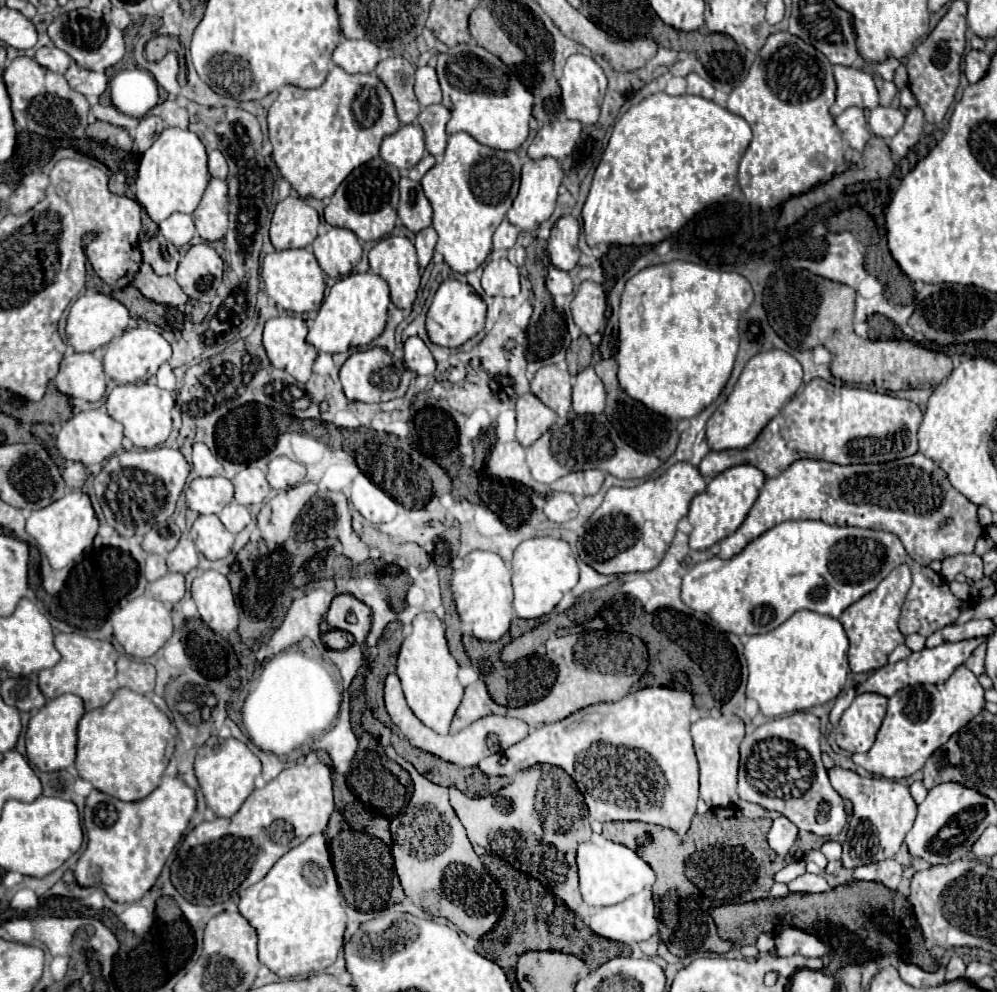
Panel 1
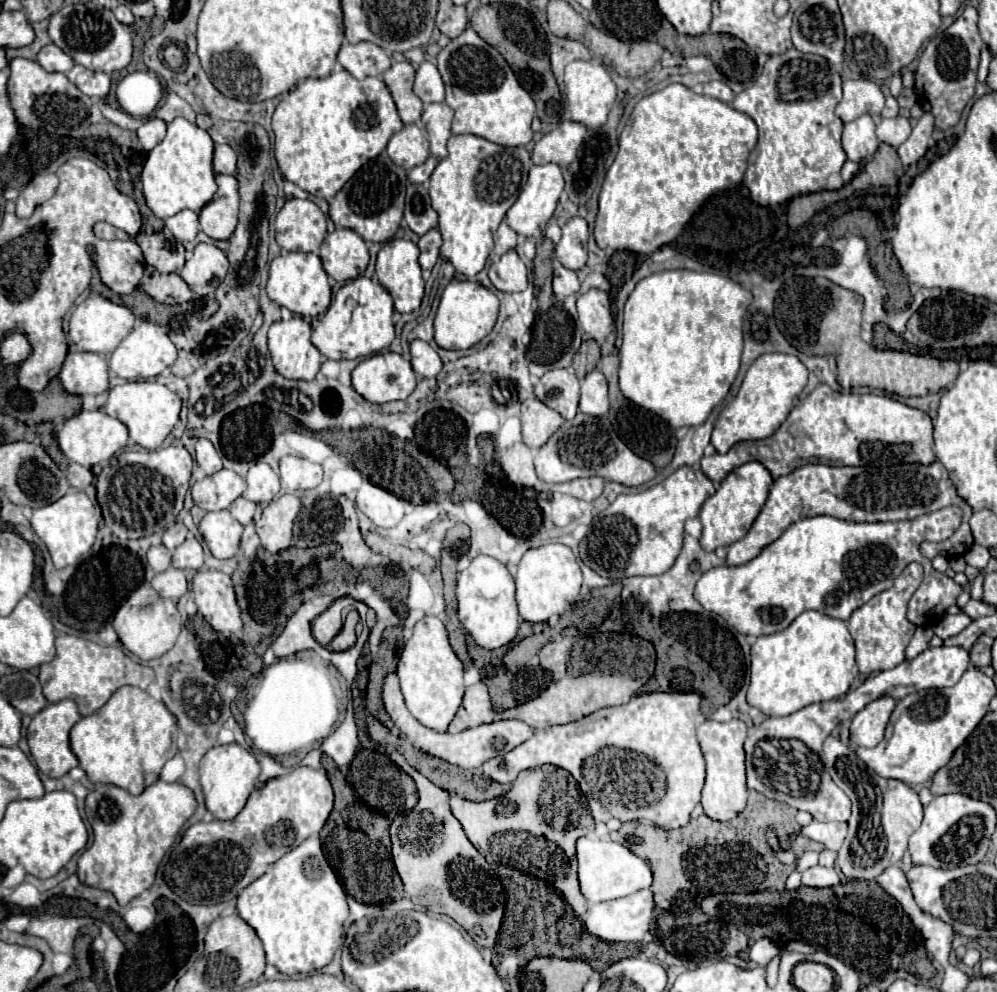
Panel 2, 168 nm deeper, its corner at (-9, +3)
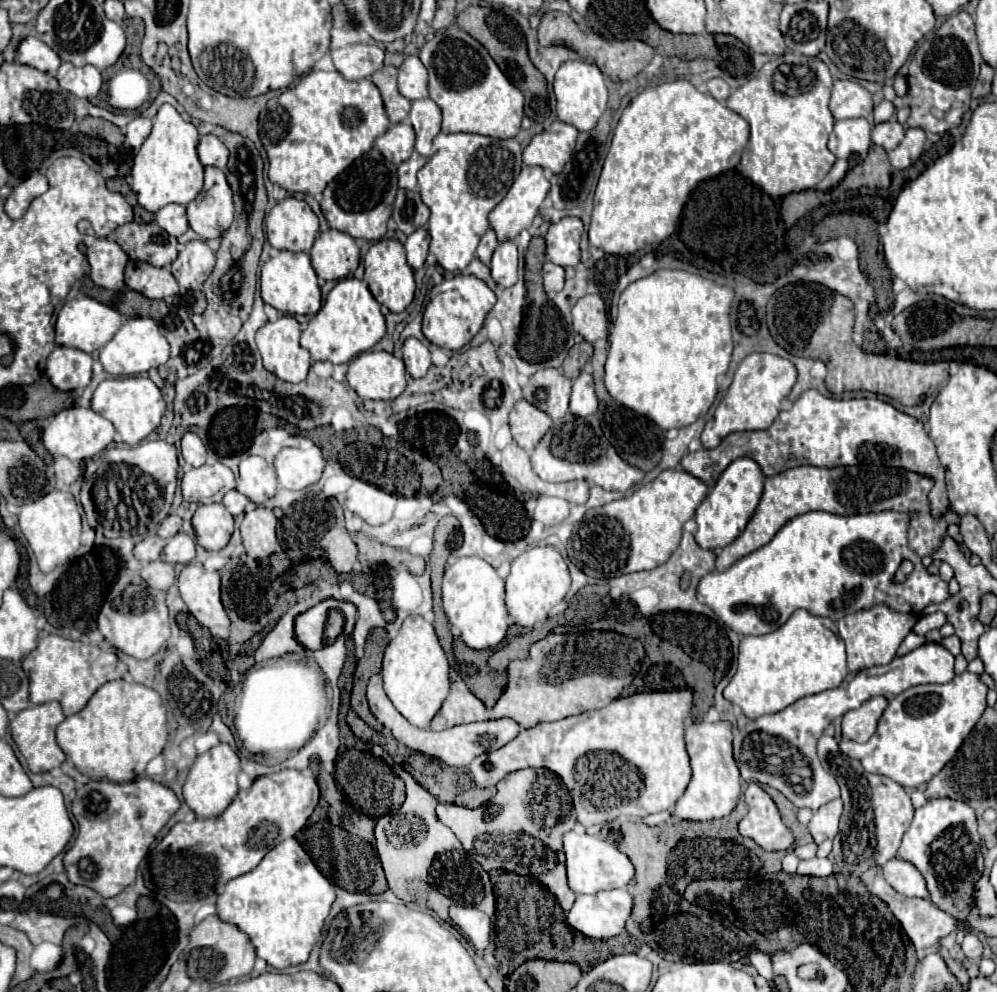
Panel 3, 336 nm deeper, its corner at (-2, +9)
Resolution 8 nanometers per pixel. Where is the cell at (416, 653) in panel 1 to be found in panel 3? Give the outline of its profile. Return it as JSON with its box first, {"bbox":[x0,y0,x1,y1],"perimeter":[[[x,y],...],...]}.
{"bbox":[381,616,451,728],"perimeter":[[[423,616],[405,618],[399,634],[389,642],[381,676],[385,682],[385,692],[395,708],[417,728],[429,728],[431,718],[443,706],[451,680],[449,680],[449,662],[437,640],[435,628]]]}

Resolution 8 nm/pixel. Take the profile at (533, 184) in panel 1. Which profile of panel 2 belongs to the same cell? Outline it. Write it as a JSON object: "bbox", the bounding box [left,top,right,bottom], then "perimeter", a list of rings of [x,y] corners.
{"bbox":[506,164,564,238],"perimeter":[[[544,164],[544,166],[532,166],[526,186],[522,188],[518,200],[512,204],[512,208],[506,212],[506,224],[520,236],[526,238],[538,238],[542,236],[542,230],[550,216],[554,214],[554,208],[558,204],[558,198],[564,190],[564,178],[562,170],[556,164]]]}

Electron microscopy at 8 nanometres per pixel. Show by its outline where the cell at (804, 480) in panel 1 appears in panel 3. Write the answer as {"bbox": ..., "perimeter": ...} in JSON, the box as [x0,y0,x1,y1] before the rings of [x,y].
{"bbox":[717,466,961,570],"perimeter":[[[797,466],[789,468],[781,474],[769,476],[765,480],[765,490],[761,502],[751,516],[743,534],[727,544],[717,556],[717,570],[729,568],[739,558],[751,554],[753,550],[765,546],[777,530],[791,518],[811,512],[811,510],[825,510],[831,514],[867,514],[867,512],[883,512],[883,510],[897,510],[897,512],[911,512],[915,518],[909,524],[909,546],[919,556],[933,556],[939,550],[943,538],[947,538],[947,528],[951,524],[959,524],[961,516],[953,510],[947,510],[941,518],[935,518],[929,508],[929,492],[933,488],[933,478],[925,474],[909,472],[903,468],[883,468],[879,472],[871,472],[859,466],[839,466],[839,468],[817,468],[817,466]]]}

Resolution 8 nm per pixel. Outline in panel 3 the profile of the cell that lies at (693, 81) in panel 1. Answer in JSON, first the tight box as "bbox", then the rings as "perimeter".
{"bbox":[707,78,731,102],"perimeter":[[[711,78],[711,80],[707,82],[707,92],[709,92],[715,100],[725,102],[725,100],[729,98],[731,88],[729,88],[729,84],[727,84],[725,80],[721,80],[721,78]]]}

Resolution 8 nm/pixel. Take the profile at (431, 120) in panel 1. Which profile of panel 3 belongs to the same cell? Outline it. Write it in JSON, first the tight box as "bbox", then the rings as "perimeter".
{"bbox":[409,98,441,158],"perimeter":[[[421,98],[411,104],[409,120],[417,132],[417,142],[415,150],[429,158],[435,154],[433,138],[441,132],[441,110],[431,98]]]}

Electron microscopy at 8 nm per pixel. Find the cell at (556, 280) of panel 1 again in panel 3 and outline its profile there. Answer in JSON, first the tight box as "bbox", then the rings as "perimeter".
{"bbox":[543,262,565,296],"perimeter":[[[545,262],[543,266],[543,286],[545,286],[545,292],[549,296],[557,294],[559,290],[563,290],[563,282],[565,282],[565,270],[553,262]]]}

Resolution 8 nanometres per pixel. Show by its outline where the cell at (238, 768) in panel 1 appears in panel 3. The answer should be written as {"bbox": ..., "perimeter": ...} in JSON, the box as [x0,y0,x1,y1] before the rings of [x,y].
{"bbox":[183,744,241,818],"perimeter":[[[217,744],[215,748],[207,750],[205,754],[199,754],[195,764],[189,770],[187,782],[183,786],[183,796],[189,808],[199,816],[199,818],[213,818],[219,816],[233,800],[239,790],[237,786],[237,776],[241,772],[241,760],[239,754],[229,746],[229,744]]]}

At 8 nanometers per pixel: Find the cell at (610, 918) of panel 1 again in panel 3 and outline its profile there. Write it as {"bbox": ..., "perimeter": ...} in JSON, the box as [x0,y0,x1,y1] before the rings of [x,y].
{"bbox":[567,888,633,938],"perimeter":[[[627,888],[619,890],[609,890],[609,892],[599,892],[593,896],[577,896],[573,908],[567,912],[567,924],[573,926],[575,930],[583,932],[589,938],[611,938],[617,934],[625,934],[627,920],[633,910],[633,896],[627,892]]]}

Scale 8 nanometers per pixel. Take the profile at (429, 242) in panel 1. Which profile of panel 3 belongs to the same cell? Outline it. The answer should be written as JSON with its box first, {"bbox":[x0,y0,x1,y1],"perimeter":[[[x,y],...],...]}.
{"bbox":[405,228,429,270],"perimeter":[[[419,228],[415,230],[407,242],[405,242],[405,250],[407,250],[407,262],[413,270],[421,268],[425,264],[425,258],[427,258],[427,252],[429,252],[429,232],[425,228]]]}

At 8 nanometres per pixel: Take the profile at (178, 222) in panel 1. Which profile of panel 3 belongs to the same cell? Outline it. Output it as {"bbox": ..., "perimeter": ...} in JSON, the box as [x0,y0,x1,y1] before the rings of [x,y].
{"bbox":[155,204,189,236],"perimeter":[[[167,204],[167,206],[163,206],[155,214],[155,220],[171,236],[181,236],[181,234],[185,234],[189,230],[187,212],[185,212],[185,206],[181,206],[181,204]]]}

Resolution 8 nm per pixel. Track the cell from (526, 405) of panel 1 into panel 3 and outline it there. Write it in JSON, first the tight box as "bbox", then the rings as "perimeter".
{"bbox":[509,400,551,450],"perimeter":[[[519,400],[511,410],[509,424],[511,424],[513,440],[521,448],[533,450],[537,442],[543,438],[543,434],[551,428],[551,416],[543,414],[543,410],[535,408],[527,400]]]}

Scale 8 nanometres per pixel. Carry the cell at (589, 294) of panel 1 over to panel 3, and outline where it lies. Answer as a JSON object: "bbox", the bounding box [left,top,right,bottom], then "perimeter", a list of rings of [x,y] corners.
{"bbox":[573,294,609,344],"perimeter":[[[587,294],[577,300],[573,308],[573,328],[591,344],[599,338],[607,338],[609,318],[599,294]]]}

